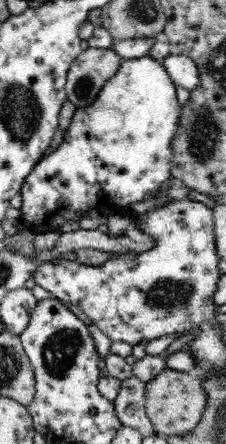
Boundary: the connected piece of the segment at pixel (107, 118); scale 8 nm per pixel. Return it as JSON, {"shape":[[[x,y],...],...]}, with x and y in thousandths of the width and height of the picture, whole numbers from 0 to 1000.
{"shape":[[[655,126],[549,133],[416,232],[336,250],[274,324],[208,345],[115,399],[93,426],[102,457],[84,471],[106,509],[181,527],[257,520],[283,498],[350,495],[403,480],[549,484],[571,459],[642,453],[673,430],[726,428],[735,408],[765,399],[752,392],[757,324],[805,241],[779,221],[779,194],[712,137]]]}

